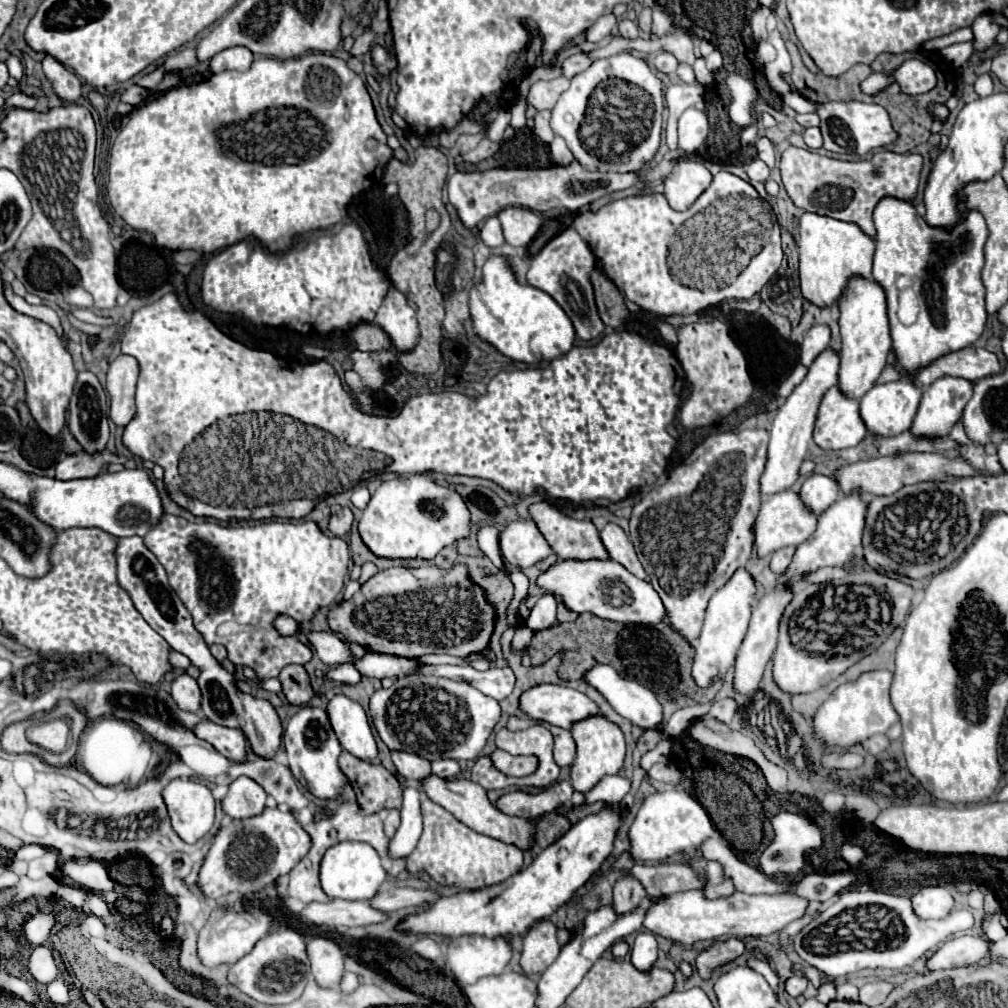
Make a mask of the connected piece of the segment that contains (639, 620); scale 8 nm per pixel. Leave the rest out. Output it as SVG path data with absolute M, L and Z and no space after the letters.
M559 558L545 572L541 572L535 584L551 592L567 610L577 614L595 614L605 620L623 624L657 624L665 618L665 608L659 594L647 580L639 580L619 562L605 560L563 560Z

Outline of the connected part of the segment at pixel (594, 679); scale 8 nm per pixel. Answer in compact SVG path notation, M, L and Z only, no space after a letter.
M597 664L597 666L591 668L589 672L585 672L585 680L587 680L595 690L599 690L599 692L607 698L607 702L613 706L615 712L619 712L623 718L627 718L629 722L633 722L633 724L639 726L641 730L657 730L659 724L665 724L663 706L661 706L661 702L657 700L657 696L655 696L649 688L641 686L639 682L621 678L611 666L601 666L601 664Z

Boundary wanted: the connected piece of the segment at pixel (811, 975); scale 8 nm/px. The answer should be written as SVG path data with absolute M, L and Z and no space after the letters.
M794 964L794 969L800 970L804 973L804 975L808 978L808 980L816 987L819 988L821 983L821 973L816 968L813 968L809 965L800 965L800 964Z

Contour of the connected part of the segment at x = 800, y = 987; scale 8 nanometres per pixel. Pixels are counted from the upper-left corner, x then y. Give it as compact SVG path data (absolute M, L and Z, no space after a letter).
M793 974L793 976L789 976L789 978L785 980L783 986L785 986L785 992L787 992L789 996L797 998L797 996L801 996L801 994L805 992L805 988L807 988L807 978L801 976L801 974Z

